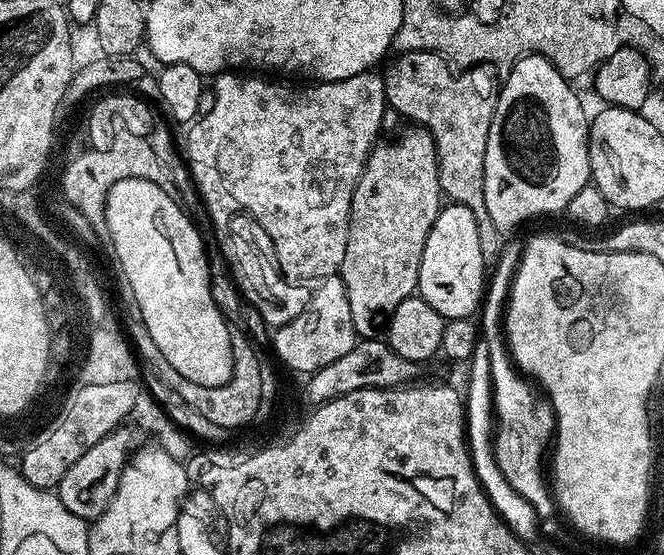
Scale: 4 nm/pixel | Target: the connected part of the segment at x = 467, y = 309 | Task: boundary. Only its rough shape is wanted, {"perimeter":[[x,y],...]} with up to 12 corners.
{"perimeter":[[441,207],[418,294],[445,320],[471,317],[484,292],[478,222]]}

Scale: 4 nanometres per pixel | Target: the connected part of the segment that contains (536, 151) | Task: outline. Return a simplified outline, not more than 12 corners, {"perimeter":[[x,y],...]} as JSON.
{"perimeter":[[523,56],[486,142],[501,234],[590,182],[567,75]]}

